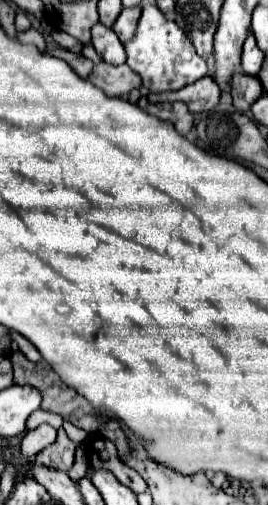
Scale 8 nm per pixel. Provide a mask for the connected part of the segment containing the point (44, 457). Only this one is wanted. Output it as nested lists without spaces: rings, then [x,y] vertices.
[[[59,427],[57,429],[57,439],[55,443],[51,443],[49,447],[45,447],[41,453],[35,455],[35,461],[31,461],[27,467],[19,469],[19,479],[25,477],[33,477],[33,467],[35,465],[43,465],[49,469],[57,469],[57,471],[69,471],[73,465],[73,457],[75,457],[75,447],[77,443],[73,443],[67,435],[65,429]]]

